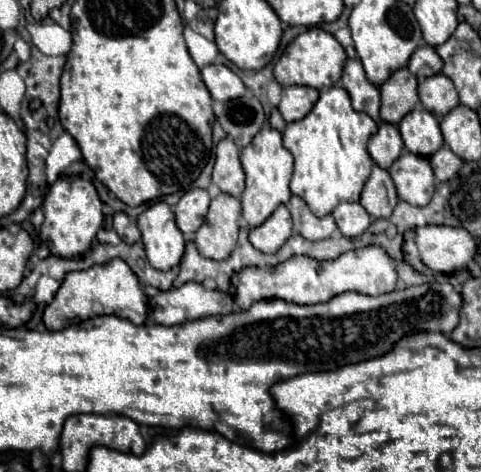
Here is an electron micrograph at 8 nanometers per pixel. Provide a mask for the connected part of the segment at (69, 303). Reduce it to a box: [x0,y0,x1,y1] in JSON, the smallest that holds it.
[43,259,149,331]

